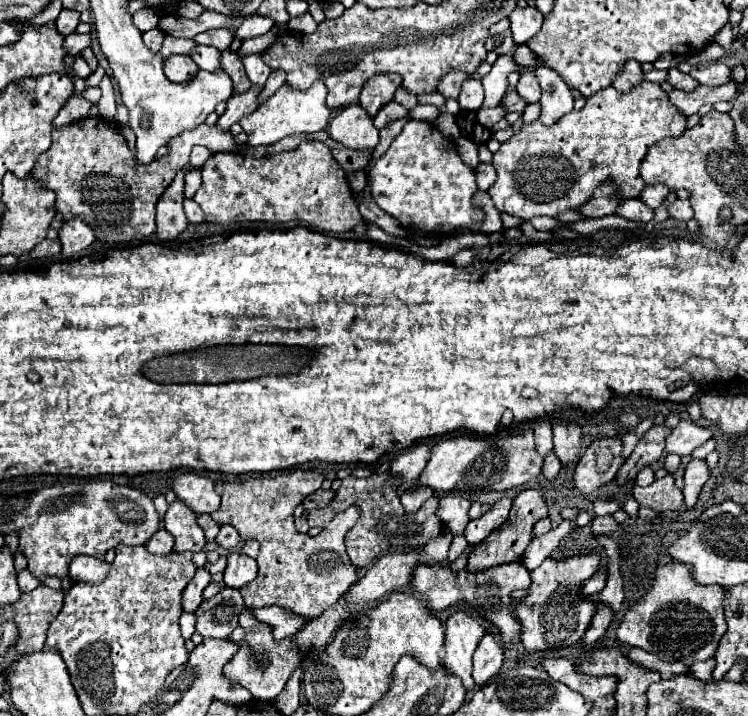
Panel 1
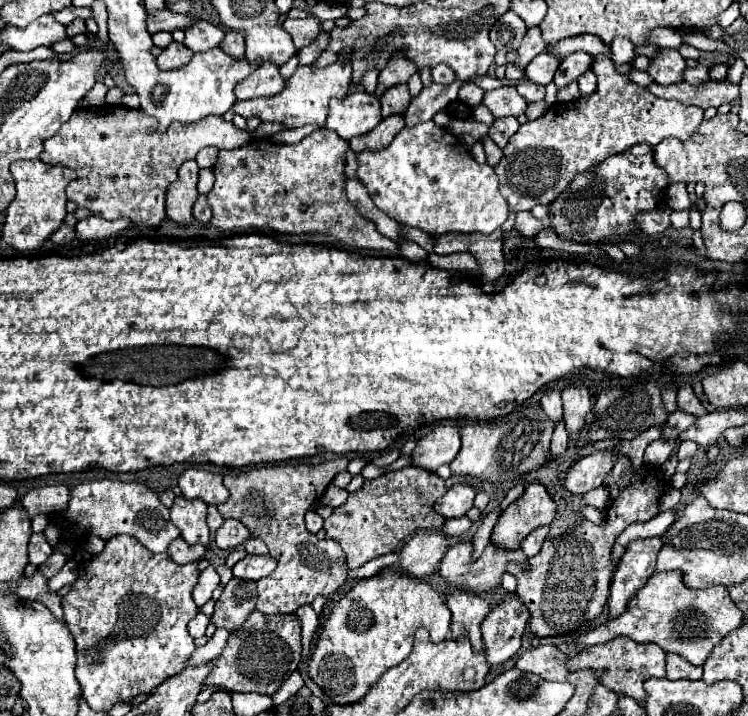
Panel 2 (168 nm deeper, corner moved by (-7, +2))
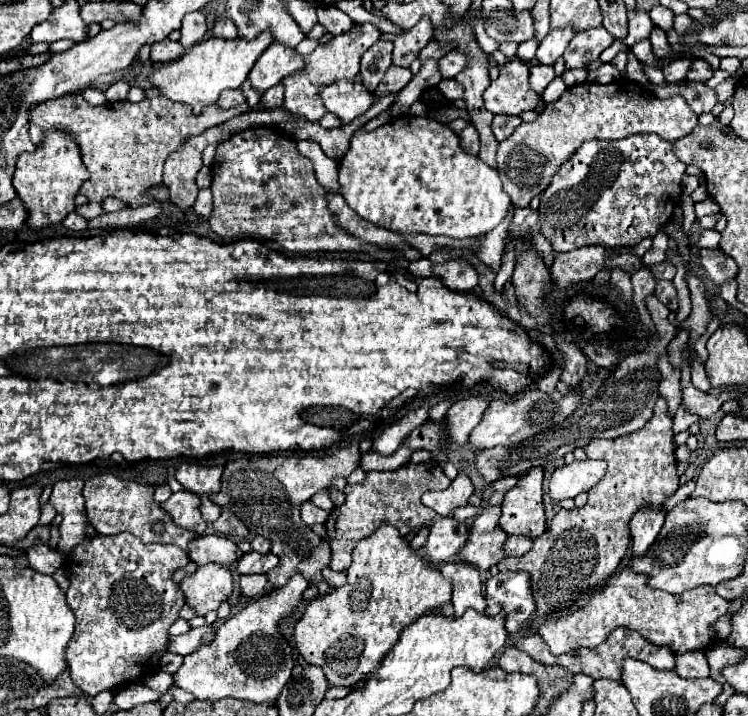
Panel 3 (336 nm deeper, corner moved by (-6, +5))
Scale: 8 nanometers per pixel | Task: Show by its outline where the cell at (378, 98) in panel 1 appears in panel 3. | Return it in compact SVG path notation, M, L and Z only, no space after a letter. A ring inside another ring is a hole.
M422 19L410 33L402 33L394 37L394 53L392 63L396 67L410 67L418 53L432 41L432 27L430 19Z

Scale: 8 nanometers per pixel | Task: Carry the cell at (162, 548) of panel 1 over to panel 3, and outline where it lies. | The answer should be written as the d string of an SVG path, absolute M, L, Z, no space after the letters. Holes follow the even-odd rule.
M200 535L198 539L192 539L188 543L188 557L196 565L206 565L206 563L228 565L238 561L240 555L242 551L236 547L236 543L222 535Z

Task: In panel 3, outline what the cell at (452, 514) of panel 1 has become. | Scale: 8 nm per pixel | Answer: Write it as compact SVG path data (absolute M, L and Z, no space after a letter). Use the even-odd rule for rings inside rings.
M458 473L458 477L450 483L444 491L426 491L422 495L422 503L430 509L434 509L440 517L448 517L456 507L468 505L468 499L474 492L470 479L464 473Z

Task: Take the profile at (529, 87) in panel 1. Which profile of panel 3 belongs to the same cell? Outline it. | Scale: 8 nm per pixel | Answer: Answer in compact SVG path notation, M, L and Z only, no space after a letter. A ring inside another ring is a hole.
M572 27L550 29L550 33L544 37L544 41L540 43L540 47L536 51L536 61L542 65L554 65L562 57L562 53L568 47L574 33L576 31Z

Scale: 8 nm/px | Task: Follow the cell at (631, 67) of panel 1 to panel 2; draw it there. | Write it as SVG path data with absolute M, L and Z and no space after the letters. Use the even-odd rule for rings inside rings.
M615 38L615 42L611 42L611 50L613 50L613 56L611 60L615 62L615 66L623 66L623 64L629 64L633 58L635 58L635 46L631 40L627 38Z

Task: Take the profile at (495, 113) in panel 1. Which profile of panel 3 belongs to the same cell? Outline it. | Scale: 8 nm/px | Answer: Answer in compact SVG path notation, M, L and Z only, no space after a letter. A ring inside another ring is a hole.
M510 59L500 67L500 77L484 91L484 105L492 113L520 115L522 111L536 109L540 95L528 87L530 69L518 59Z

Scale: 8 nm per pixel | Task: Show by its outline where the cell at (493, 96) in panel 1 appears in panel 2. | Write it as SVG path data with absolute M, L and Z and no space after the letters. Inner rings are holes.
M539 26L537 28L529 28L527 30L527 34L525 34L525 38L523 38L523 42L521 42L521 46L519 46L519 60L517 60L517 66L519 68L525 68L537 54L541 54L543 50L547 48L547 44L545 44L545 40L543 40L543 36L541 36L541 30L539 30Z

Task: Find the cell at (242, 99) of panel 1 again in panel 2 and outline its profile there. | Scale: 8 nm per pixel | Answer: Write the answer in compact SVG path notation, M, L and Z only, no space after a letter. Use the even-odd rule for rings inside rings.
M263 62L243 82L239 82L239 86L235 88L235 96L237 100L273 96L279 94L283 86L285 78L279 74L279 68L273 66L273 62Z

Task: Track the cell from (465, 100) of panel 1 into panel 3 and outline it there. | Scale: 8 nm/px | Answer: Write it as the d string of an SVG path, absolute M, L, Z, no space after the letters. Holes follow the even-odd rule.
M442 79L438 87L440 87L440 91L444 93L444 97L446 97L446 99L450 99L450 101L464 99L464 87L462 87L462 85L458 85L454 79Z

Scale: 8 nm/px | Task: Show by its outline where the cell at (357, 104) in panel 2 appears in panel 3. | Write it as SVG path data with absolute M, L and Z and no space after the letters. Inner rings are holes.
M338 81L322 89L322 101L324 107L334 113L342 125L348 125L372 107L374 97L362 87L362 83Z

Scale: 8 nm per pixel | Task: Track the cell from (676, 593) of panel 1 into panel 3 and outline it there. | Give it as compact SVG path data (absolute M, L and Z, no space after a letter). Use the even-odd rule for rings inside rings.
M624 567L620 573L612 575L608 583L590 597L590 603L584 605L574 615L560 619L548 619L540 625L538 633L548 643L554 655L562 655L580 647L592 649L604 643L604 639L616 627L628 627L650 639L660 647L670 647L674 653L682 655L688 651L706 651L716 643L714 623L724 617L730 609L730 601L722 599L714 587L702 585L690 589L682 595L670 595L666 591L654 589L648 585L648 577L630 571Z

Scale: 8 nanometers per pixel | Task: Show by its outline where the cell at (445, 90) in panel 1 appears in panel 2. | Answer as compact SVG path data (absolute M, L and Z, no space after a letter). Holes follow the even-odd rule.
M439 64L431 70L431 78L437 84L451 84L455 80L455 72L447 64Z

